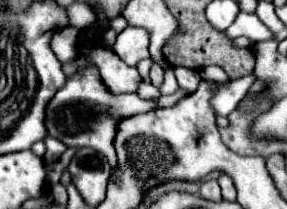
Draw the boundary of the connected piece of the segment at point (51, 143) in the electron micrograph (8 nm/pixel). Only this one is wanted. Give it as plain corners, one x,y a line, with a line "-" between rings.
46,137
44,143
46,143
46,155
44,155
44,161
46,161
46,163
56,163
56,161
60,159
60,155
66,151
66,145
60,143
58,139

